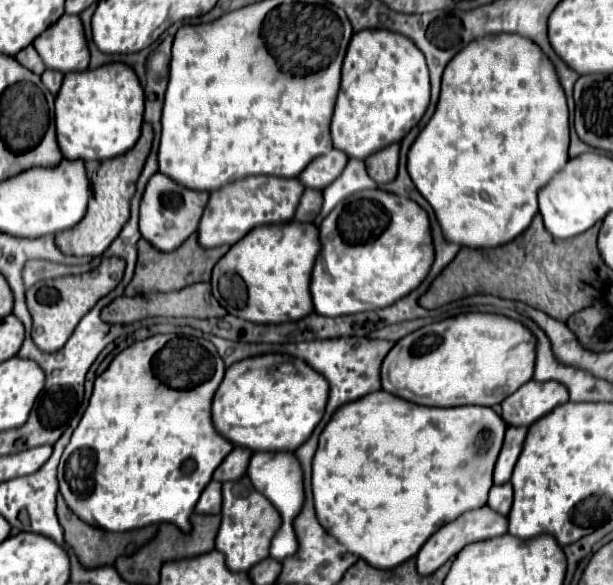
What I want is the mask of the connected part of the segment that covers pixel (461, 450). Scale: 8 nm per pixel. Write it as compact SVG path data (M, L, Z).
M385 390L367 394L357 402L341 406L319 436L319 448L313 458L313 498L317 518L351 554L357 554L375 568L395 568L413 558L427 538L443 524L453 522L467 510L487 504L487 492L493 484L493 470L503 444L503 434L505 422L491 408L419 406Z

